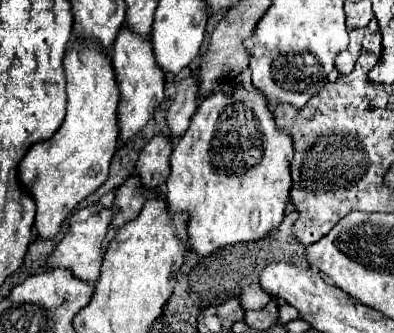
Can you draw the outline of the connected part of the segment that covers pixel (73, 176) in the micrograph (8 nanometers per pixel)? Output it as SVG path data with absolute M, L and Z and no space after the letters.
M70 42L64 56L64 70L68 96L66 118L58 132L50 140L36 142L18 166L20 186L36 202L36 234L44 240L54 238L74 206L104 184L118 144L114 112L118 94L116 82L112 82L110 58L104 58L104 54L100 54L100 50L92 50L92 46Z

